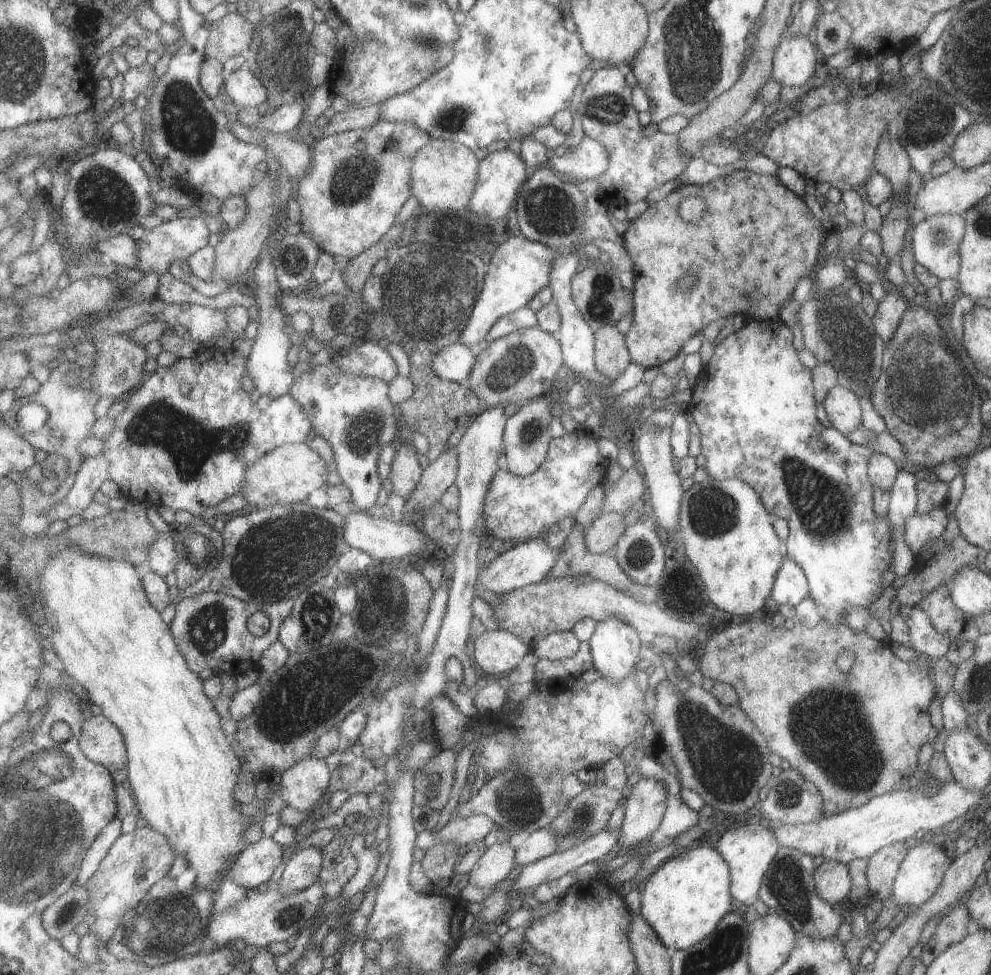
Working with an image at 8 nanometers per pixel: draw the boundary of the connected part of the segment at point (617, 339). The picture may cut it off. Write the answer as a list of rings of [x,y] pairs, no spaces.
[[[603,326],[595,334],[595,342],[595,362],[599,374],[615,382],[633,364],[631,352],[627,348],[627,338],[617,330],[617,326]]]

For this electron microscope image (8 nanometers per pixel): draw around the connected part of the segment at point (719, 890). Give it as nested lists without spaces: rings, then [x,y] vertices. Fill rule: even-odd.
[[[695,846],[667,860],[647,882],[641,896],[641,914],[657,930],[667,948],[689,950],[713,936],[733,898],[729,898],[731,876],[717,848]]]

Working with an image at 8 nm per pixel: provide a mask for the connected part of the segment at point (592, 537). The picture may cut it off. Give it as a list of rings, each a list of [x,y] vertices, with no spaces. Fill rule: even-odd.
[[[605,512],[595,520],[593,528],[585,534],[585,542],[593,554],[607,554],[609,548],[617,546],[623,534],[629,530],[625,514]]]

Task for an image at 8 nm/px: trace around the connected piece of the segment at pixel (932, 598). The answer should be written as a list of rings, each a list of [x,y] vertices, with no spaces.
[[[945,584],[927,592],[927,596],[923,596],[923,600],[913,606],[913,610],[921,610],[929,618],[929,624],[937,630],[937,634],[947,636],[949,640],[955,640],[963,632],[967,616],[965,612],[955,608]]]

